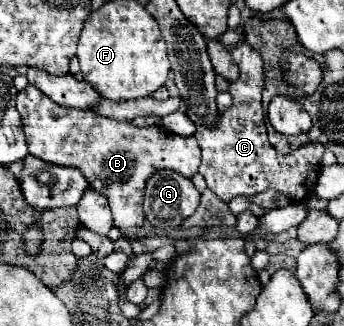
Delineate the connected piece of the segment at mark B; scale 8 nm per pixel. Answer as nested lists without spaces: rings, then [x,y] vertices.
[[[27,86],[23,92],[17,94],[17,110],[23,120],[23,132],[29,146],[29,154],[55,164],[55,166],[69,166],[81,170],[85,180],[89,182],[89,188],[97,190],[99,194],[105,194],[109,200],[109,208],[113,212],[113,226],[121,230],[123,236],[129,236],[137,232],[145,224],[143,214],[143,192],[147,180],[157,170],[175,170],[183,174],[185,178],[193,178],[197,174],[197,166],[201,162],[201,148],[197,146],[197,140],[183,138],[177,134],[169,134],[161,126],[151,128],[139,128],[131,122],[119,122],[113,118],[97,116],[93,110],[79,110],[79,108],[65,108],[55,104],[51,98],[45,98],[45,94],[37,92],[35,86]]]

